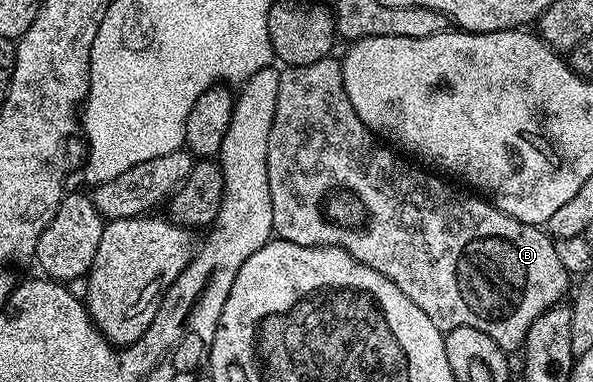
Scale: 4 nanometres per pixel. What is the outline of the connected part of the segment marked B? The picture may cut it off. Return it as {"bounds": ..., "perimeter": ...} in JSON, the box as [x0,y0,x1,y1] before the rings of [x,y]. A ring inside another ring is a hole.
{"bounds":[267,57,571,353],"perimeter":[[[328,57],[315,61],[314,64],[299,65],[298,67],[286,66],[281,71],[279,101],[275,101],[275,121],[271,121],[271,137],[267,141],[267,181],[271,185],[271,221],[273,222],[274,236],[291,241],[295,245],[341,247],[347,253],[351,253],[351,257],[361,259],[363,265],[383,273],[383,277],[387,277],[391,281],[395,281],[395,285],[399,285],[399,289],[403,289],[403,293],[407,293],[407,297],[411,297],[411,301],[415,301],[415,305],[419,305],[419,309],[423,309],[423,313],[427,313],[427,318],[442,333],[456,327],[479,329],[479,333],[487,333],[487,337],[491,337],[495,341],[495,345],[499,345],[506,353],[513,353],[516,347],[518,350],[524,344],[535,319],[547,309],[558,306],[564,300],[561,298],[564,297],[565,290],[567,290],[566,295],[570,290],[571,273],[563,265],[563,261],[559,261],[556,242],[540,226],[524,223],[503,213],[484,197],[466,193],[464,190],[456,191],[455,188],[448,187],[444,183],[444,181],[446,182],[444,178],[438,177],[436,174],[428,175],[427,172],[420,171],[420,169],[425,169],[420,166],[412,167],[412,165],[417,166],[408,158],[398,154],[396,150],[386,146],[378,136],[367,129],[367,125],[363,125],[363,121],[359,121],[359,113],[355,113],[355,109],[351,109],[351,101],[347,101],[347,93],[343,89],[343,69],[340,58]],[[334,193],[348,193],[358,200],[360,210],[366,216],[369,214],[369,220],[365,223],[365,231],[357,232],[357,229],[340,226],[326,218],[323,214],[323,200]]]}

